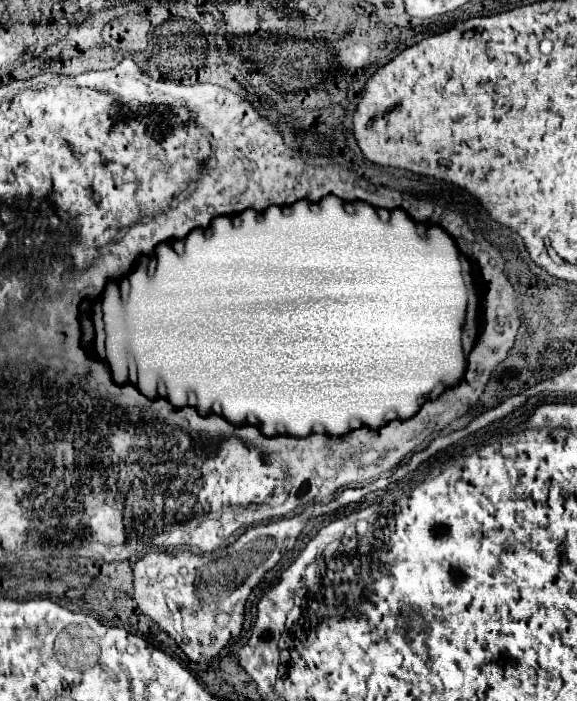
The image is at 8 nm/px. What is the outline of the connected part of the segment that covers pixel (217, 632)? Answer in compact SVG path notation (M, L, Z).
M314 504L314 506L308 506L298 516L250 526L234 544L230 544L224 550L214 550L210 554L192 554L188 550L178 552L178 554L148 552L134 566L134 600L138 604L138 610L144 616L152 618L170 638L174 638L176 644L180 646L180 650L192 662L210 662L210 660L214 660L220 654L220 650L224 646L228 646L228 642L242 632L244 604L246 604L252 588L296 544L304 524L310 518L322 514L322 510L326 510L326 508L320 508L318 504Z

